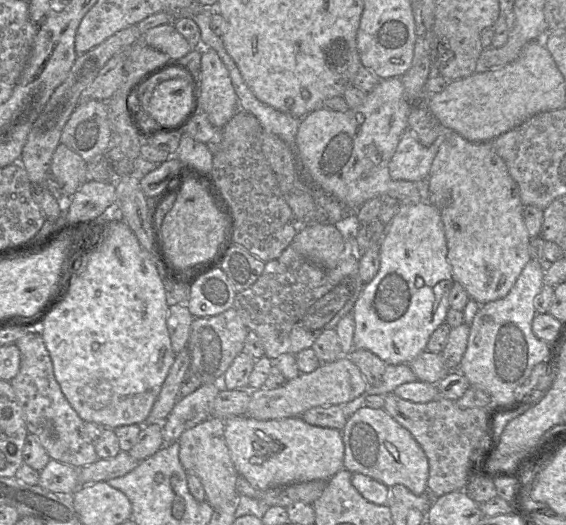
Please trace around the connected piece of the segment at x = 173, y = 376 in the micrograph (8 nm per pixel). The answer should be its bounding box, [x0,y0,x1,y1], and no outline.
[143,348,191,425]

